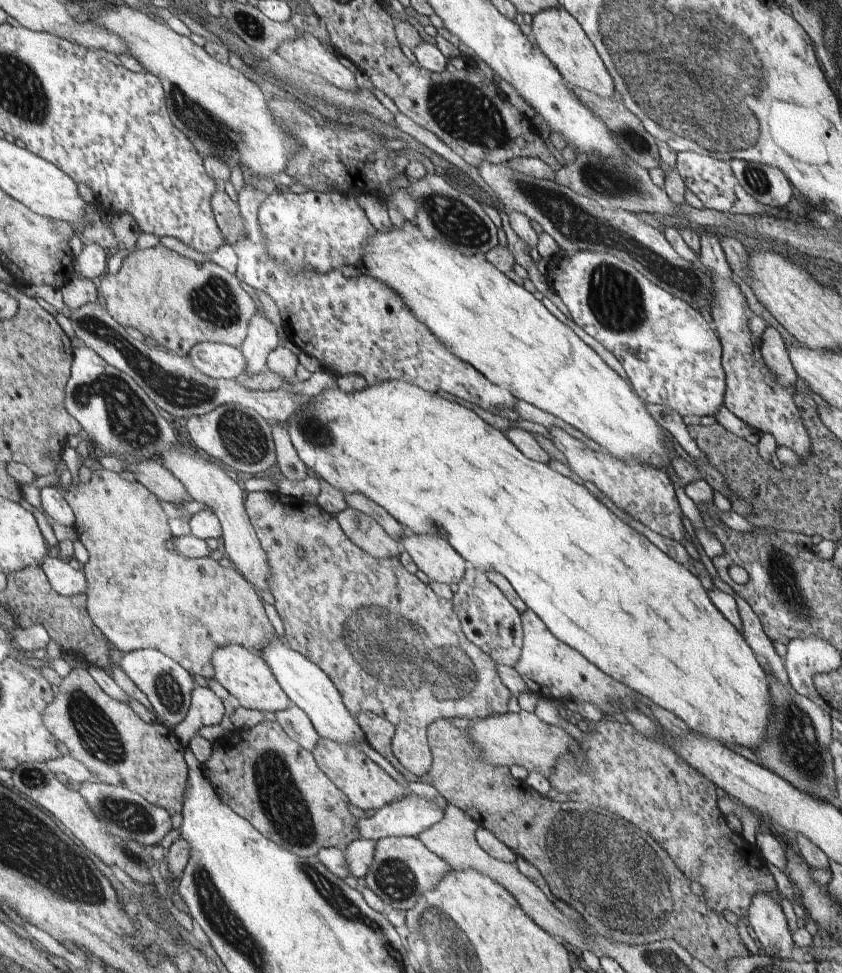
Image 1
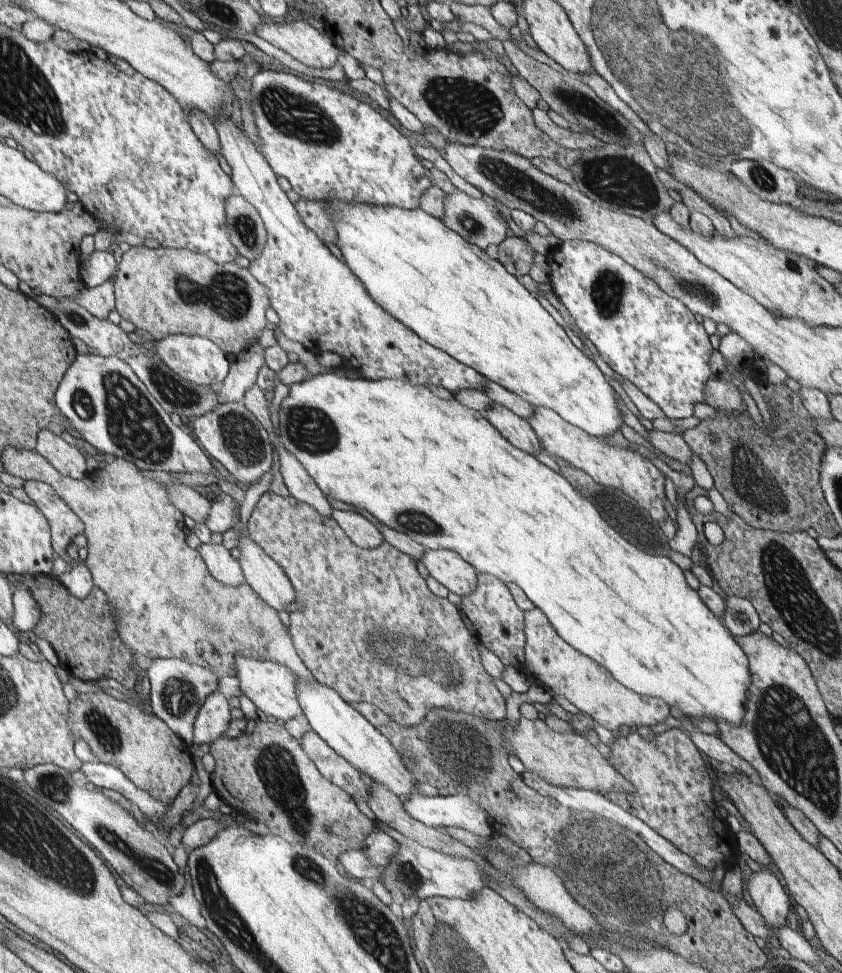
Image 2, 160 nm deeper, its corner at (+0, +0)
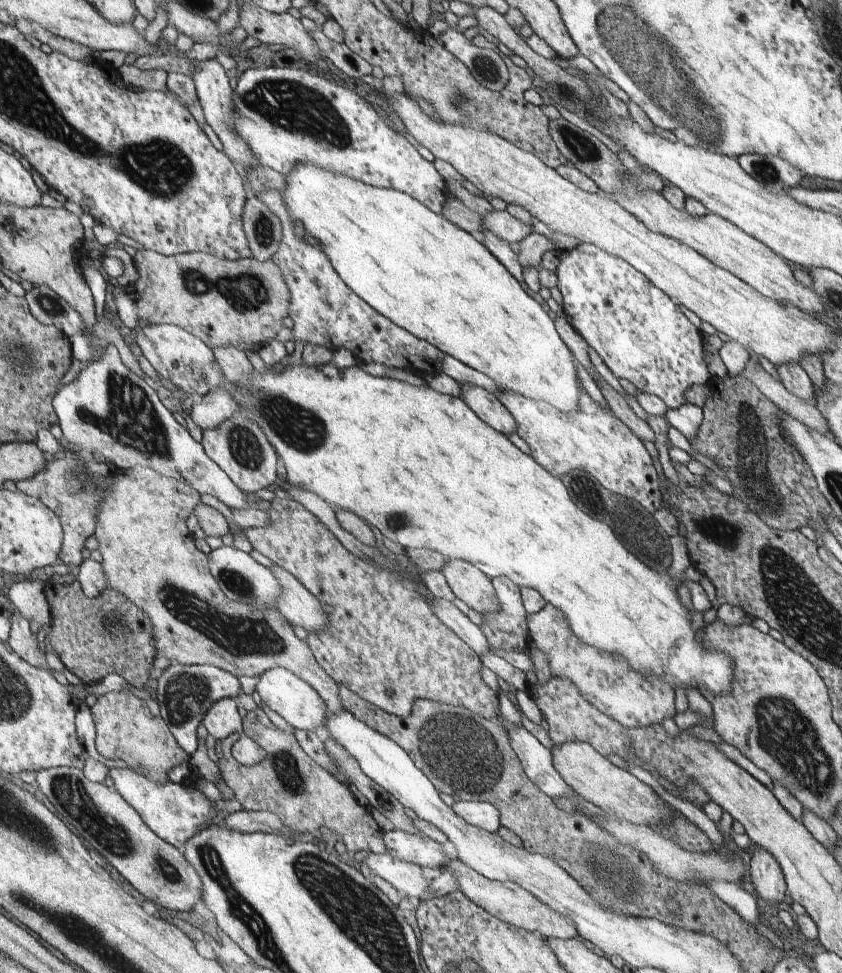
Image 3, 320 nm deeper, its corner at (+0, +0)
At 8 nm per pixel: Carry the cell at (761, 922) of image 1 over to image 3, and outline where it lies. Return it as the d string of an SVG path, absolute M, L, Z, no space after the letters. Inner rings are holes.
M755 846L751 850L750 879L758 896L776 905L784 899L787 884L778 861L765 848Z

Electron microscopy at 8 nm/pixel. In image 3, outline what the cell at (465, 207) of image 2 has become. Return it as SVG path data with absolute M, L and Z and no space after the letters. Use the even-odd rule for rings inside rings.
M493 210L483 217L484 225L481 229L483 234L496 234L498 238L503 238L513 247L523 238L534 233L533 224L522 222L512 216L507 210Z

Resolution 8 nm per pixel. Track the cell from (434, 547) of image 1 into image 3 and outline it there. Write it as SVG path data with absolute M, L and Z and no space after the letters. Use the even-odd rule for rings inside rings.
M462 559L448 560L441 570L456 597L480 613L497 613L501 602L492 578Z

